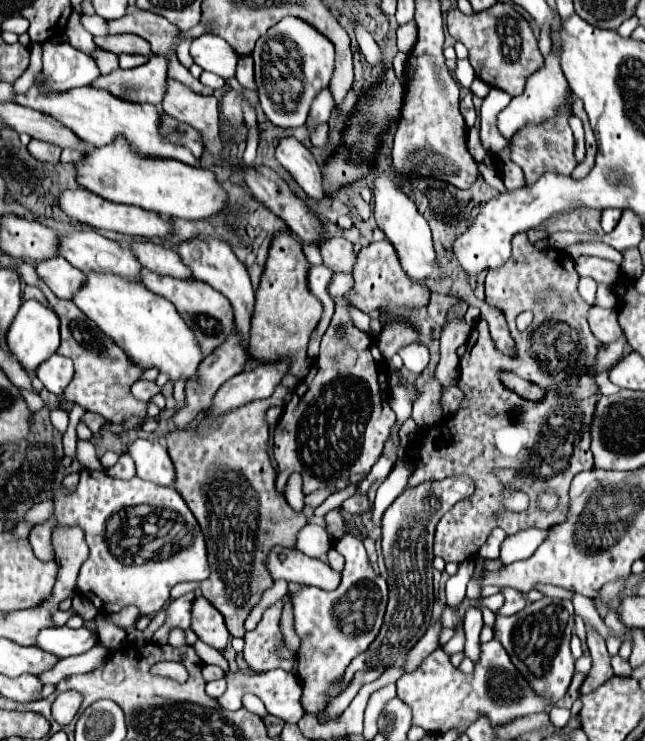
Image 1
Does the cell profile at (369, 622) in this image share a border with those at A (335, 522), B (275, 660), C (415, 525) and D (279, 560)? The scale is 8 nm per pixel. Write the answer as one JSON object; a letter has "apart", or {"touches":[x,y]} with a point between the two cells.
{"A":{"touches":[343,536]},"B":{"touches":[297,663]},"C":{"touches":[381,625]},"D":{"touches":[323,588]}}

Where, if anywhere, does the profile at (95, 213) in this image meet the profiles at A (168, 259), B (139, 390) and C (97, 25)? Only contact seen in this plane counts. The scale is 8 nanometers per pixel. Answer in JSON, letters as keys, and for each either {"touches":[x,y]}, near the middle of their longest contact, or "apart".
{"A":{"touches":[145,240]},"B":"apart","C":"apart"}

